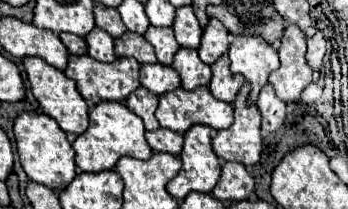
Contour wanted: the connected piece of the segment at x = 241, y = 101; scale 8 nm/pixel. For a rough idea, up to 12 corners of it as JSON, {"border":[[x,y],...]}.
{"border":[[249,82],[233,102],[233,124],[217,130],[219,158],[251,166],[261,156],[261,116],[247,104]]}

